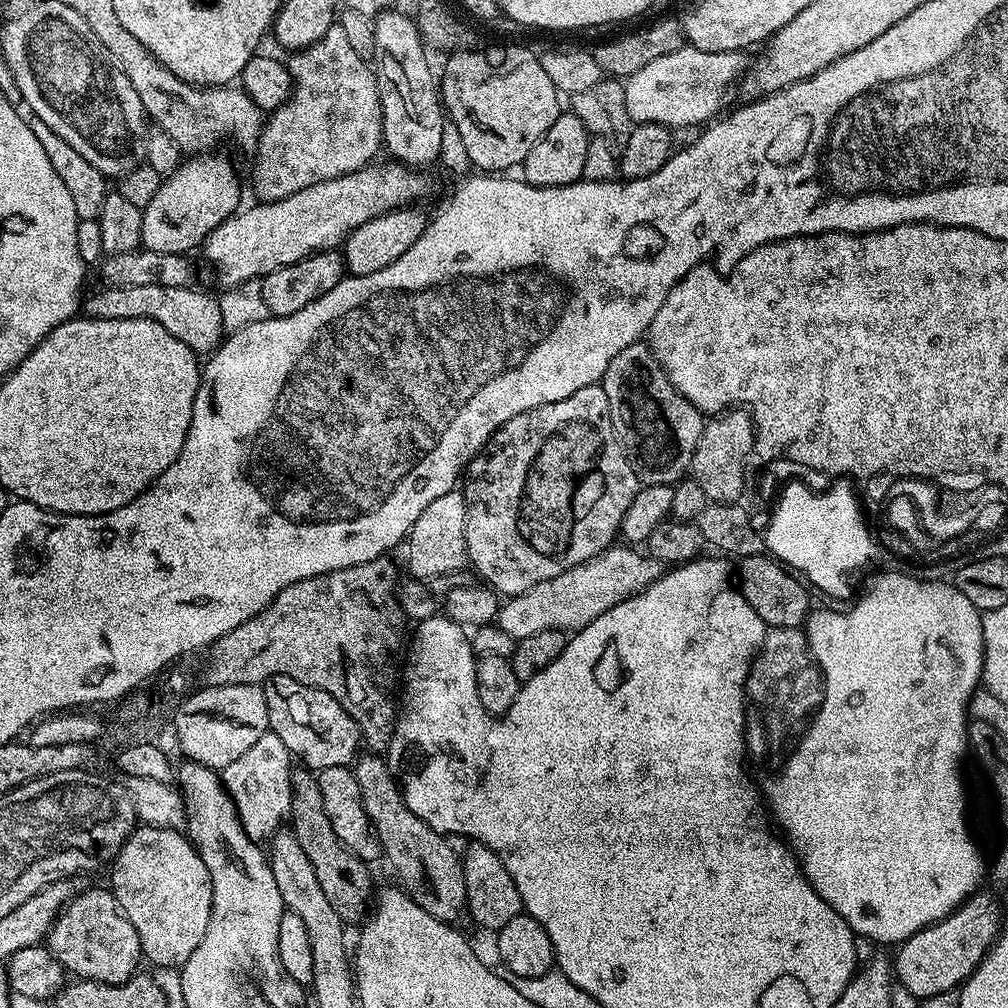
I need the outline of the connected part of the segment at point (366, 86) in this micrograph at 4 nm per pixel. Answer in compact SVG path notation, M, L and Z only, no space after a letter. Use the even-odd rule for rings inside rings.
M334 26L326 30L321 40L308 48L293 51L291 56L287 66L292 75L294 95L287 104L265 119L260 141L254 149L256 166L252 170L252 192L257 201L266 204L298 194L298 190L306 190L306 186L342 178L347 172L369 167L377 159L376 151L381 151L384 142L384 119L380 105L382 88L377 73L373 69L372 73L368 69L369 61L363 60L351 48L346 30Z

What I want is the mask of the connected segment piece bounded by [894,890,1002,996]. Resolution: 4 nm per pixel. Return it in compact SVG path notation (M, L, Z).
M984 891L973 892L956 911L951 912L950 915L942 918L938 923L931 924L929 928L918 930L918 934L914 934L895 949L894 976L899 987L901 984L912 996L940 996L943 992L950 991L951 988L953 990L959 989L964 981L971 976L995 942L1002 923L1000 908L996 905L995 898Z

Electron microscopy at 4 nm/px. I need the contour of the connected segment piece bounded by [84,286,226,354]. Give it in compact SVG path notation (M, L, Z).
M104 286L101 292L87 297L85 313L94 320L110 318L146 318L158 322L162 330L170 330L178 342L186 342L190 350L197 354L211 354L220 347L226 336L222 322L219 299L204 292L195 292L195 287L178 286Z

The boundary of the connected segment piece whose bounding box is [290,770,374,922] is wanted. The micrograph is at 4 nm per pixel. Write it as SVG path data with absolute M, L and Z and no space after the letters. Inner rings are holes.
M308 770L292 773L290 831L294 838L298 838L298 846L302 846L306 858L310 858L310 866L314 866L314 874L318 874L318 886L322 886L330 906L334 906L334 910L346 922L363 921L374 896L369 865L354 855L342 838L338 838L338 834L334 834L334 826L330 826L330 818L326 818L326 806L322 806L322 790L318 790L316 776Z

